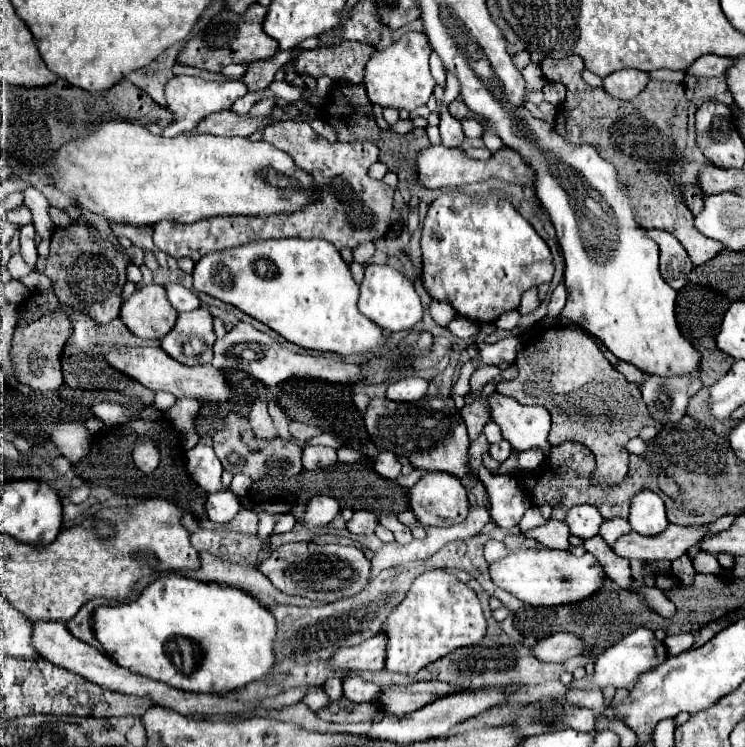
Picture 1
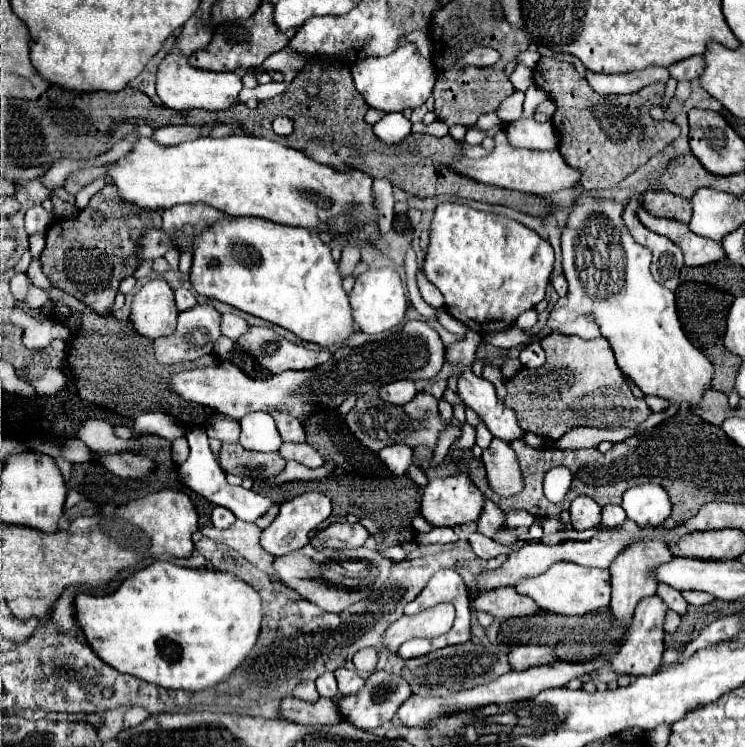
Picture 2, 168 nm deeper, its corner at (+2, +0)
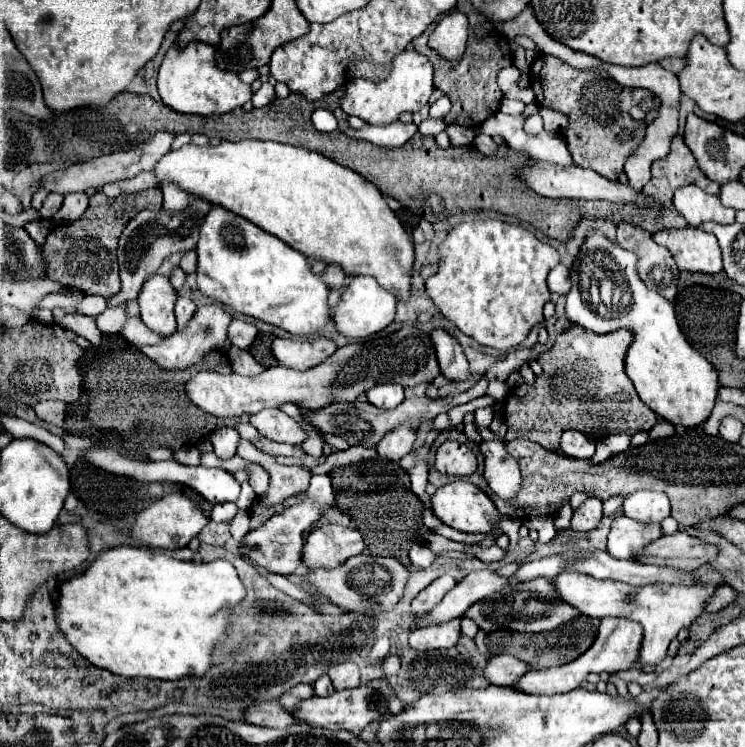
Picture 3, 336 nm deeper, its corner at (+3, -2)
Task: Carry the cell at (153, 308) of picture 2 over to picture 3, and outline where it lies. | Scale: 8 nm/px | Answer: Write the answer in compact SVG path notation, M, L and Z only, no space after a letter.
M153 275L151 279L147 279L139 293L139 309L143 323L161 337L169 337L177 331L173 315L175 299L177 293L171 287L169 279L163 275Z

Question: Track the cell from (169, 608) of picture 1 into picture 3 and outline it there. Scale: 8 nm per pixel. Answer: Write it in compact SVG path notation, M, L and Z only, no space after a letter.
M123 545L101 553L87 571L59 587L57 615L69 643L95 667L121 677L179 681L185 677L203 677L213 667L213 649L227 641L231 609L235 609L245 595L247 591L235 567L227 561L177 561L163 553L149 555L147 549Z

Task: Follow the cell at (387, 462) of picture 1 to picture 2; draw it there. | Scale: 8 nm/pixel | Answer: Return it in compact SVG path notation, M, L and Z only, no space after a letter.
M388 445L380 451L380 459L392 473L404 475L412 463L412 449L408 445Z

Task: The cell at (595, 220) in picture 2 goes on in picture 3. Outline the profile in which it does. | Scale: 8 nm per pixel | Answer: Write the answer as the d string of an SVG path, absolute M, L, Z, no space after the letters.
M593 229L571 265L571 291L565 301L567 319L595 335L627 329L635 335L625 355L625 371L641 401L673 425L697 427L707 421L717 399L717 371L683 337L673 305L649 289L637 273L637 255Z

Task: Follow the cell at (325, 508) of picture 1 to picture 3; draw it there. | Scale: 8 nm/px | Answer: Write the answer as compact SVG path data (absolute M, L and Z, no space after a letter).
M313 475L305 501L301 501L299 505L287 507L285 511L273 515L269 521L265 521L261 527L251 529L243 539L241 551L245 555L249 555L249 559L253 563L265 567L271 573L279 573L279 575L299 573L303 567L303 559L301 559L303 557L303 543L305 543L303 533L321 517L323 511L331 509L333 503L335 503L335 491L331 487L331 479L327 475Z

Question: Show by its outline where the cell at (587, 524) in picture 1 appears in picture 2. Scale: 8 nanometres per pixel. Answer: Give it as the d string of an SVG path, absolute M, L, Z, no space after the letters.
M576 497L576 501L572 501L570 505L570 517L572 517L572 527L576 531L598 527L600 505L596 505L596 501L590 497Z

